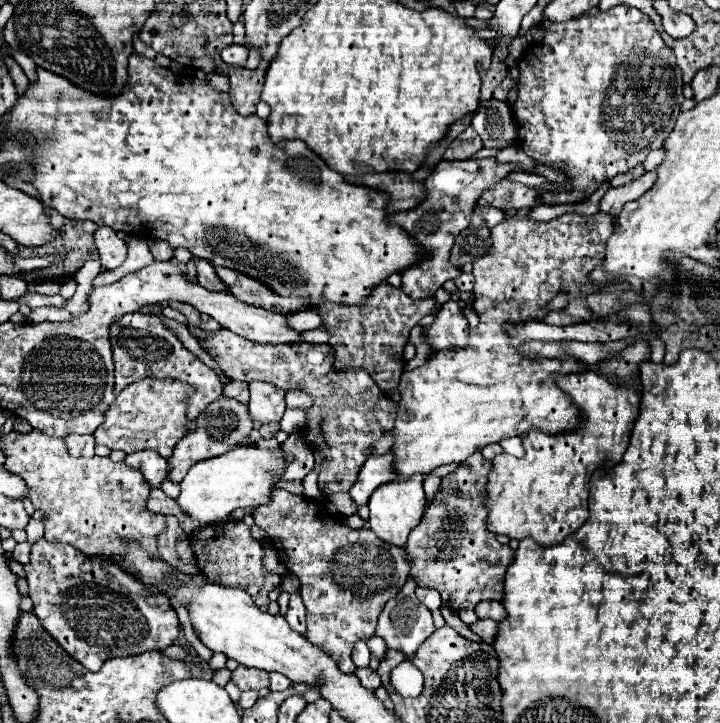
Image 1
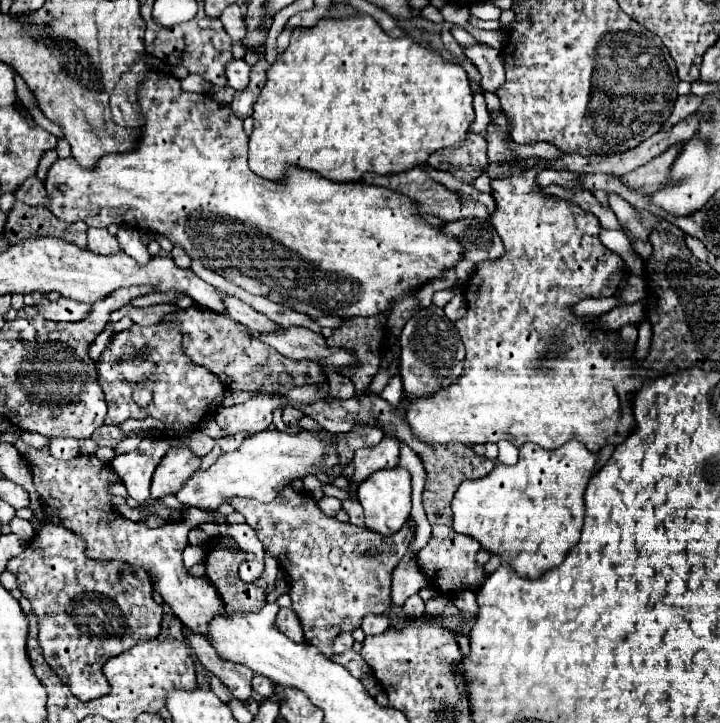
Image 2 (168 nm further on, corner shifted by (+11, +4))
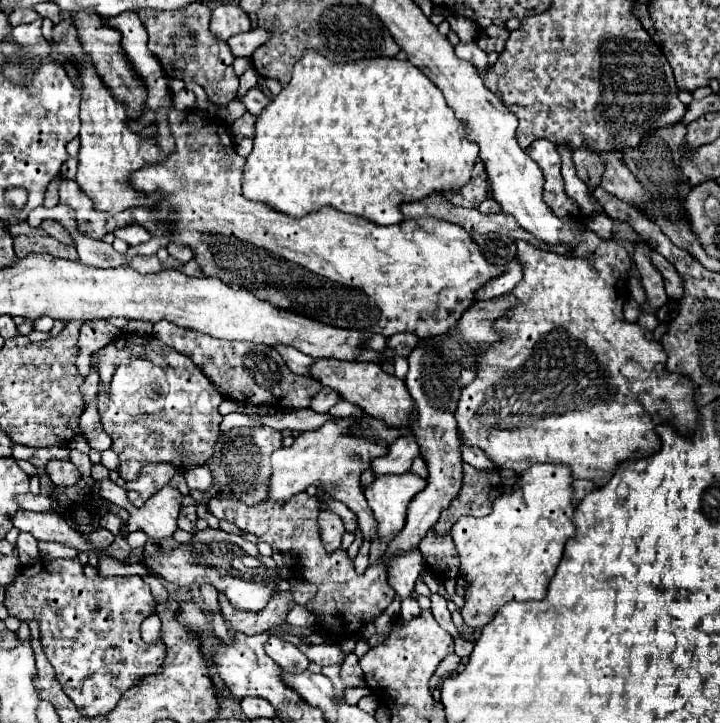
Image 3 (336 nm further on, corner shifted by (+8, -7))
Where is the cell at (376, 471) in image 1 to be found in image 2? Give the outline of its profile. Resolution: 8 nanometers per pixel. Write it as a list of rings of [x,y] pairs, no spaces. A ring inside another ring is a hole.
[[[382,438],[380,444],[372,448],[360,448],[354,454],[354,474],[348,478],[352,484],[360,484],[376,470],[394,468],[398,464],[398,440]]]

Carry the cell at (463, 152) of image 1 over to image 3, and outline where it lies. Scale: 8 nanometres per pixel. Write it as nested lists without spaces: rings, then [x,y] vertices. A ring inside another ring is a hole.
[[[477,163],[473,169],[471,181],[449,195],[449,201],[457,207],[473,207],[477,209],[487,199],[487,173],[483,171],[483,163]]]

